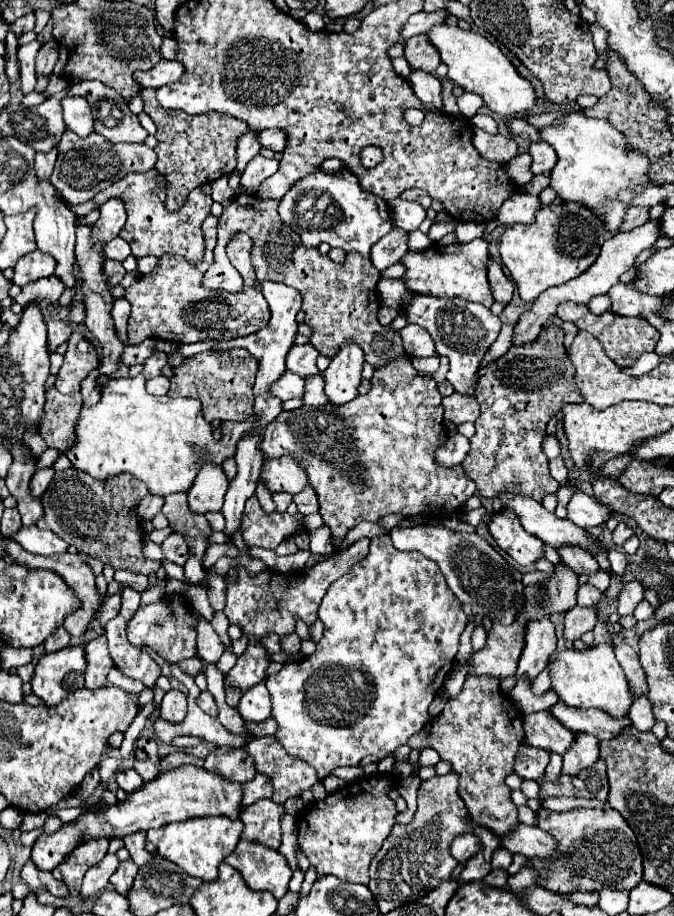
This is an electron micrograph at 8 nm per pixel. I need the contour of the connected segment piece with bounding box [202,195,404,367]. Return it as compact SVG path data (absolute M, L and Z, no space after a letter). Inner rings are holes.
M236 195L230 206L223 209L217 228L216 263L208 269L204 275L204 287L210 291L228 291L236 293L240 285L240 275L228 261L226 246L234 237L234 233L244 231L253 241L251 261L257 279L260 282L266 281L265 271L268 270L268 281L284 281L286 285L298 289L302 293L302 311L306 313L304 323L312 329L310 343L316 347L320 355L334 357L344 343L354 341L362 347L364 359L378 367L389 363L392 359L404 353L404 346L400 333L392 331L390 327L382 327L376 319L378 313L378 295L376 295L376 283L380 279L378 269L374 269L372 261L362 257L360 253L348 253L344 263L334 263L328 255L322 255L316 247L304 247L300 241L300 235L288 225L280 221L278 215L278 199L260 199L258 195ZM284 255L284 263L280 257ZM284 265L284 273L276 273L274 267ZM374 335L382 335L390 341L390 350L382 355L374 352Z

